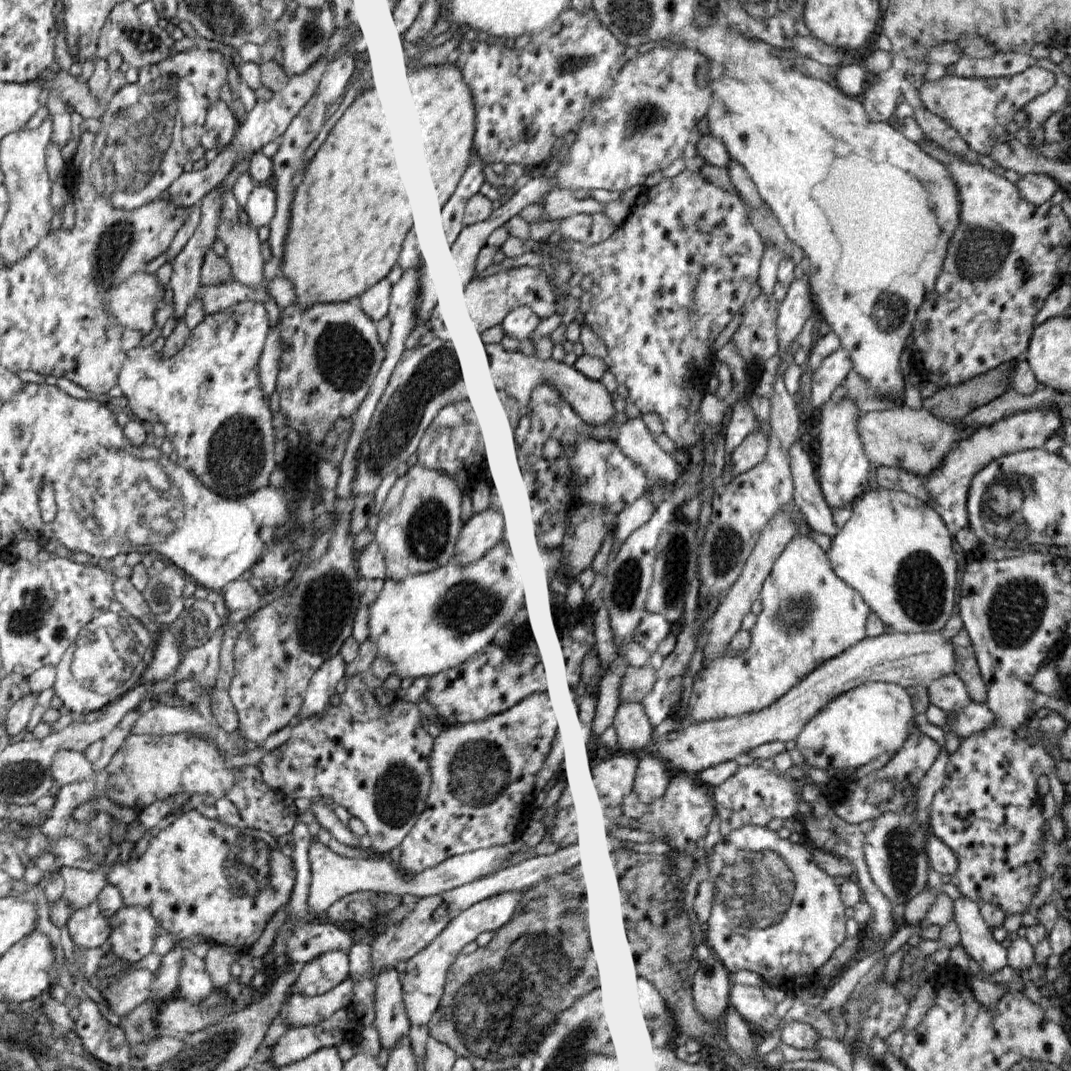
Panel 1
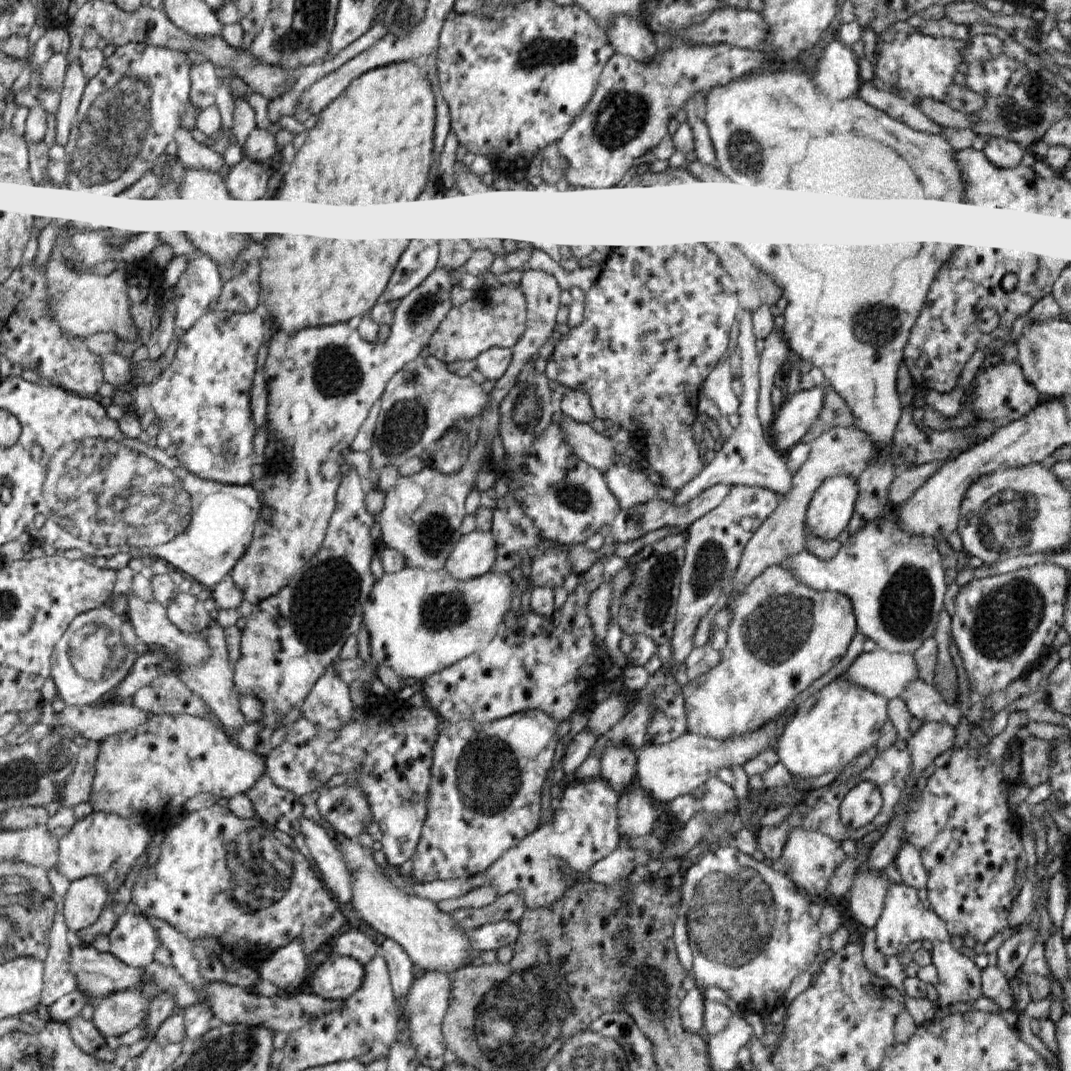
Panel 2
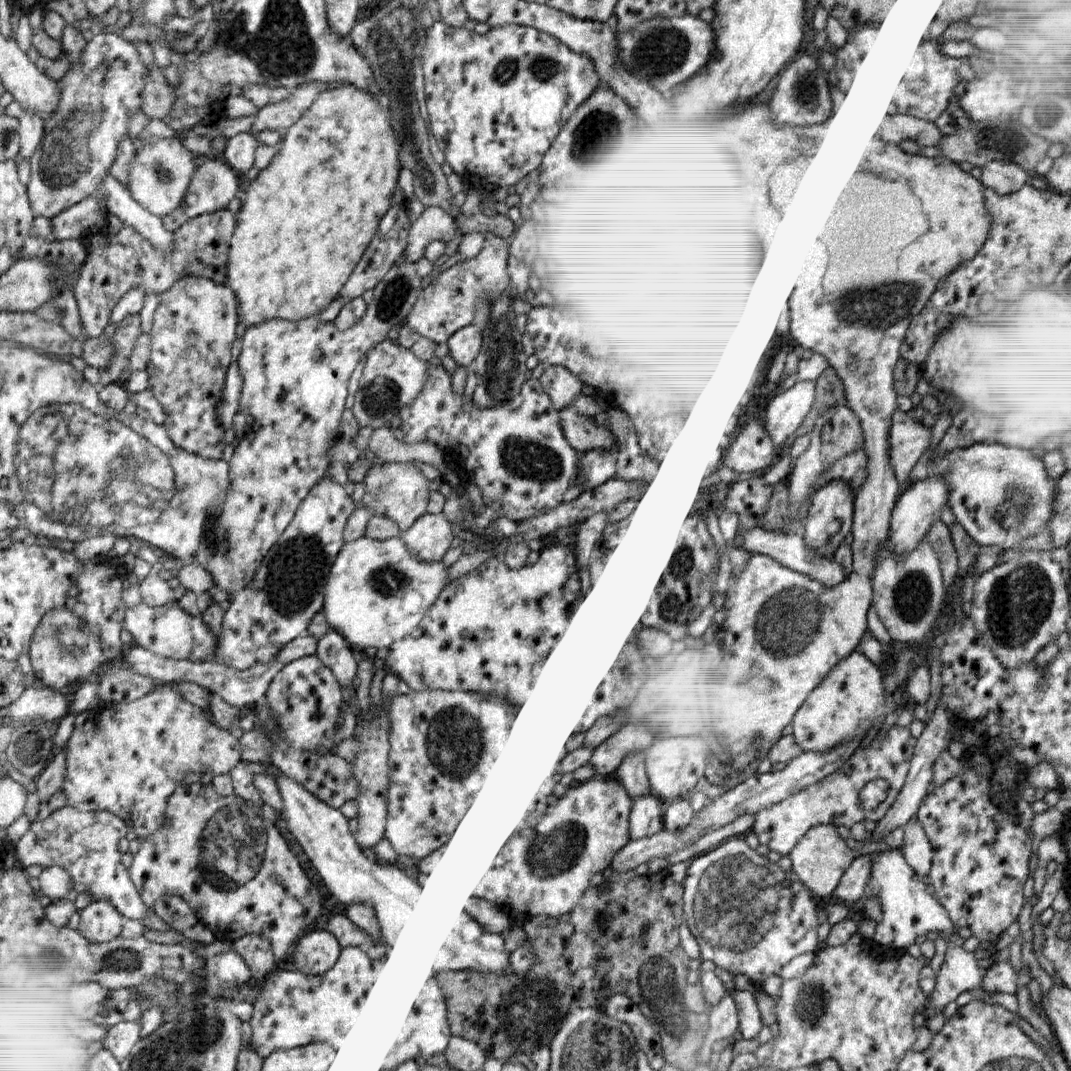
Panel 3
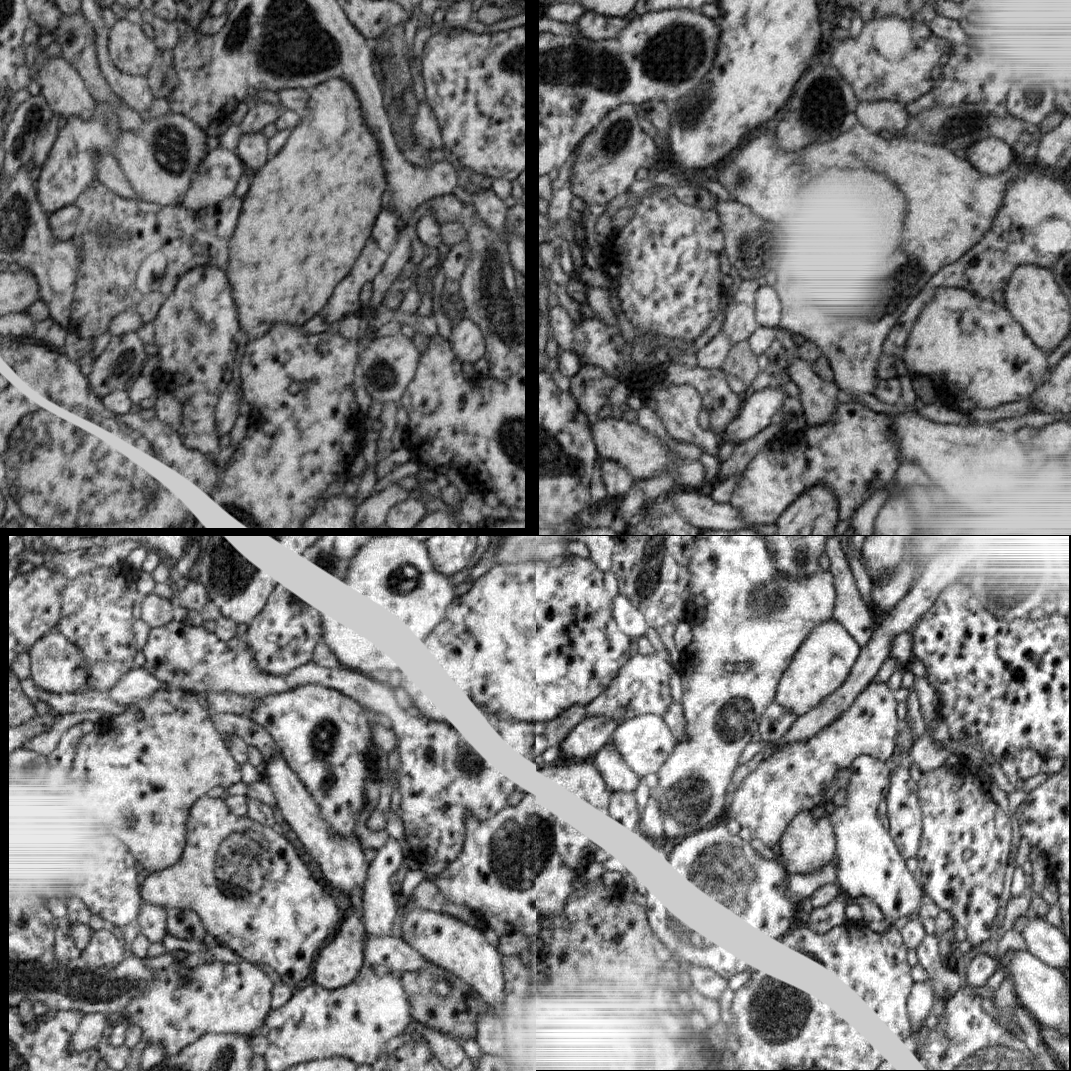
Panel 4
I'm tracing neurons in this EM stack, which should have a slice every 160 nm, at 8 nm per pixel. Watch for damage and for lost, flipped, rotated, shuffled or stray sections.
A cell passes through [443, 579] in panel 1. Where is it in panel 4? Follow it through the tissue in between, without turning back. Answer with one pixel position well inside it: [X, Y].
[395, 594]

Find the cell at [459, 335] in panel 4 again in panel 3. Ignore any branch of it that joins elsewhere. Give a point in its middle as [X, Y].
[464, 345]

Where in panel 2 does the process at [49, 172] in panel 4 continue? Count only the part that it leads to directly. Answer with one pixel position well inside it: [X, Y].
[131, 111]

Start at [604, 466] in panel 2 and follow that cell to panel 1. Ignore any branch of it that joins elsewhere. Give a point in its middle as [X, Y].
[424, 380]

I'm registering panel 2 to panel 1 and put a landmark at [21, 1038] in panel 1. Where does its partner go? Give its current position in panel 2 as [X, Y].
[40, 1046]

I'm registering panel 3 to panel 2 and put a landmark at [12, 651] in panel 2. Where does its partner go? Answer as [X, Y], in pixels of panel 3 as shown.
[0, 641]

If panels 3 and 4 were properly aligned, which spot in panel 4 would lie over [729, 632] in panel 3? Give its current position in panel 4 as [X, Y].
[713, 610]

